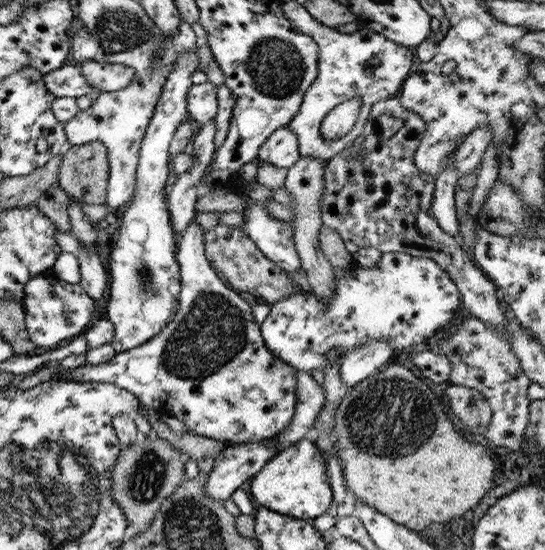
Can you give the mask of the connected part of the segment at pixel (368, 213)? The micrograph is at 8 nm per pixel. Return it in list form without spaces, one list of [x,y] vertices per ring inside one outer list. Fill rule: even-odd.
[[[391,97],[385,100],[379,100],[379,102],[373,102],[373,106],[371,106],[371,110],[369,110],[369,114],[365,119],[365,124],[363,125],[361,133],[359,136],[356,136],[345,149],[341,149],[339,153],[333,155],[329,160],[326,161],[326,166],[324,167],[324,191],[320,200],[320,217],[322,220],[322,226],[330,228],[334,230],[339,238],[344,242],[345,240],[349,240],[349,242],[353,242],[356,244],[358,248],[371,248],[377,249],[381,252],[396,252],[396,253],[405,253],[414,257],[419,258],[430,258],[433,262],[437,263],[437,266],[440,266],[445,273],[447,273],[447,277],[451,279],[453,285],[457,287],[457,290],[460,294],[461,299],[461,308],[465,308],[466,312],[469,312],[473,317],[483,321],[487,327],[491,327],[491,329],[495,329],[495,331],[501,331],[501,333],[505,333],[505,337],[507,340],[511,340],[511,327],[505,318],[505,314],[500,311],[499,305],[497,304],[497,298],[495,298],[495,289],[496,285],[494,285],[482,272],[481,269],[477,269],[475,265],[473,265],[473,261],[469,260],[467,254],[463,249],[461,249],[461,242],[459,245],[458,237],[453,237],[453,235],[449,235],[449,233],[443,232],[439,226],[437,226],[437,222],[435,220],[433,211],[432,211],[432,200],[433,200],[433,190],[434,190],[434,178],[425,174],[425,172],[421,172],[415,167],[413,161],[413,154],[415,154],[415,150],[417,150],[417,146],[421,142],[421,138],[424,132],[424,122],[423,119],[418,114],[415,114],[412,110],[407,110],[407,108],[401,106],[396,97]],[[353,150],[361,150],[363,155],[359,157],[359,159],[349,159],[351,158],[351,154],[353,154]]]

